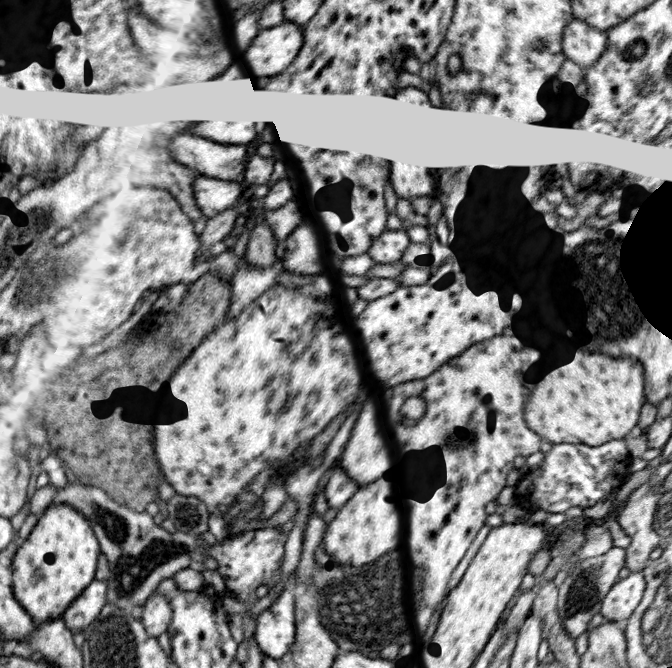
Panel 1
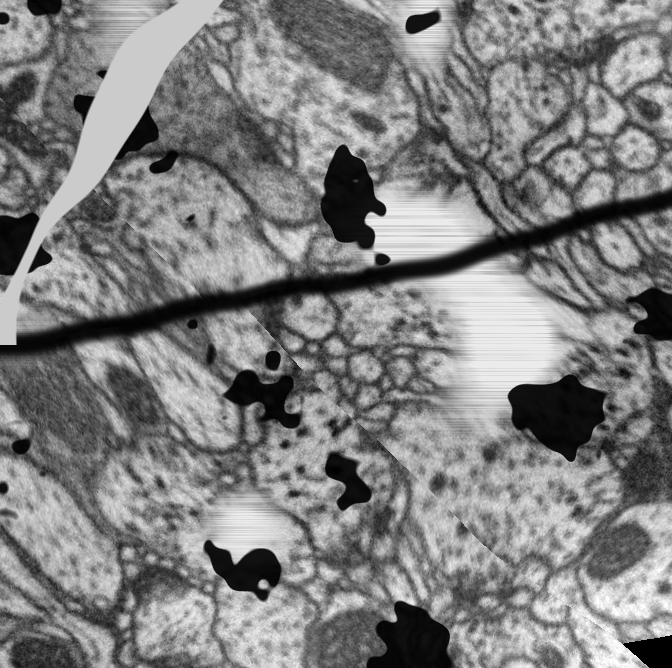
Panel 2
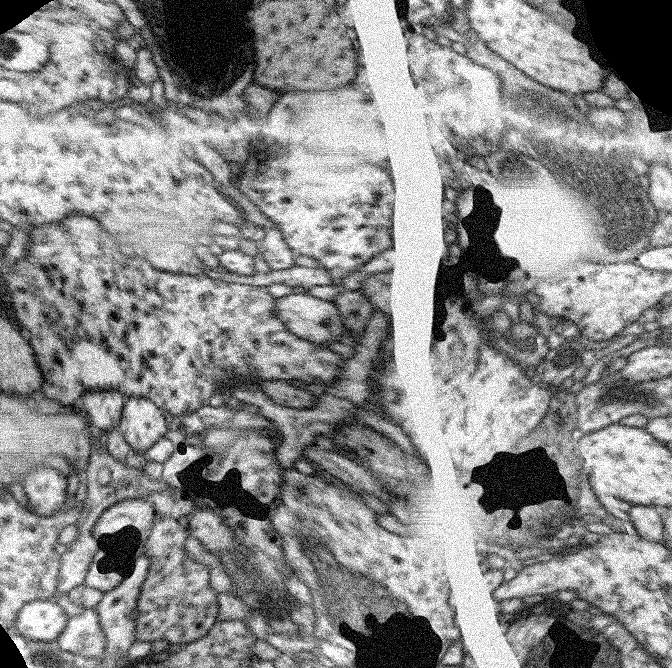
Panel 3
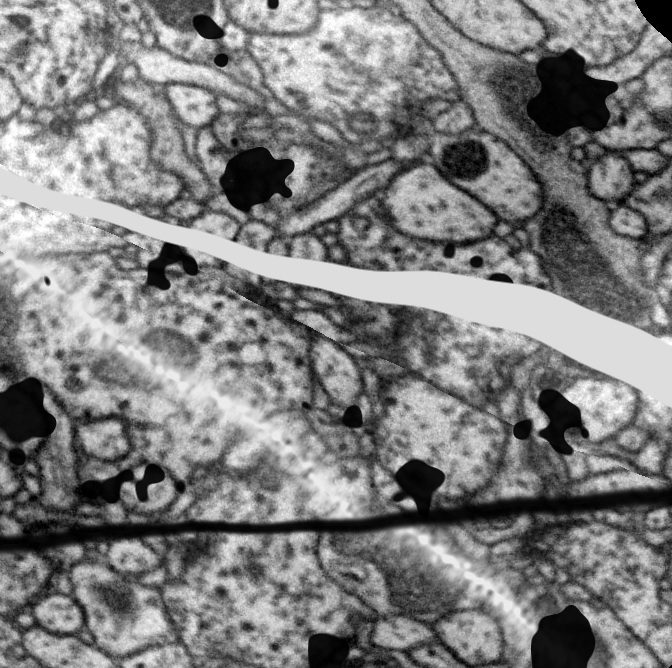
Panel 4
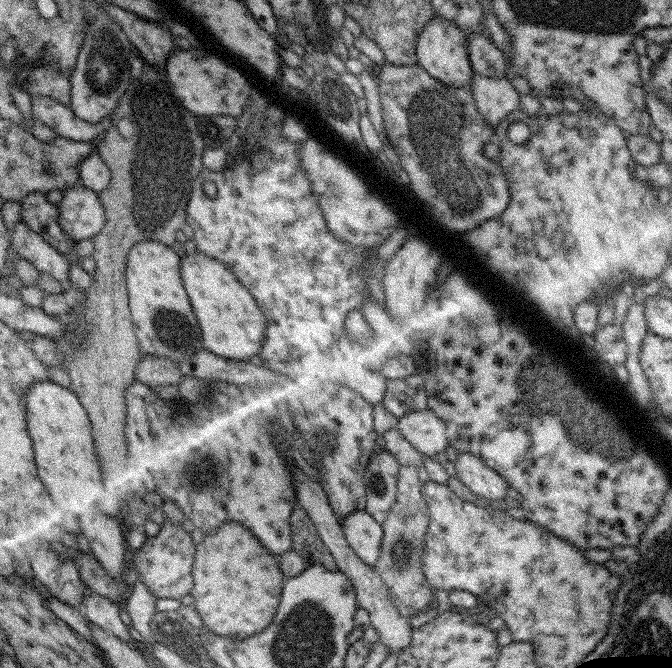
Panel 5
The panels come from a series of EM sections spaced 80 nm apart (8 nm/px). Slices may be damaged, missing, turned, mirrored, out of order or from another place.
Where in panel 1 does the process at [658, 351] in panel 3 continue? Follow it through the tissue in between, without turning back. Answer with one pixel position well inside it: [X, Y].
[156, 614]

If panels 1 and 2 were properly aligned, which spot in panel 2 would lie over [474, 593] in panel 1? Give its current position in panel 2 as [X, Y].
[60, 521]

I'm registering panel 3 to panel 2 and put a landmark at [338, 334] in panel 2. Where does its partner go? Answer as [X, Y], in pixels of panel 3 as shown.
[270, 296]

